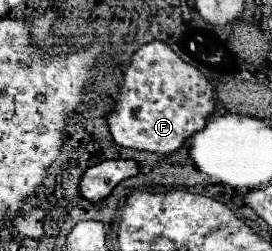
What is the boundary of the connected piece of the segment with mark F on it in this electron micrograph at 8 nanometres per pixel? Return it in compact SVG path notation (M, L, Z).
M153 40L145 46L141 46L133 58L129 68L125 70L125 78L121 84L121 92L117 96L117 106L109 114L109 130L113 140L119 146L135 148L135 150L147 150L155 154L173 154L177 152L187 138L191 138L195 132L203 130L207 124L207 118L215 112L215 96L213 86L205 78L203 72L199 72L195 66L183 62L167 42Z

